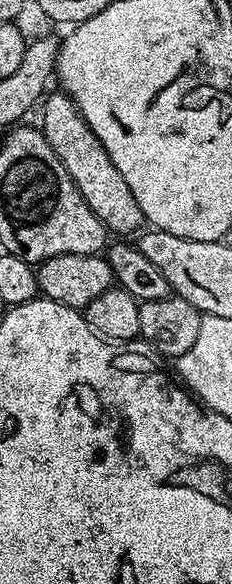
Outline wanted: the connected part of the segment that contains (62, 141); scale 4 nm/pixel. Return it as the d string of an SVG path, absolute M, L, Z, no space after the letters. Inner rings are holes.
M50 93L40 107L39 129L45 135L47 144L51 144L55 156L59 156L63 168L67 168L67 176L75 180L75 188L79 188L83 200L87 200L87 208L99 216L106 231L113 233L114 230L117 236L136 235L146 225L145 213L143 208L139 208L139 200L135 200L131 188L127 188L127 180L123 180L119 168L115 168L111 156L107 156L107 148L103 148L99 136L91 132L77 105L69 99L68 94L56 93Z

